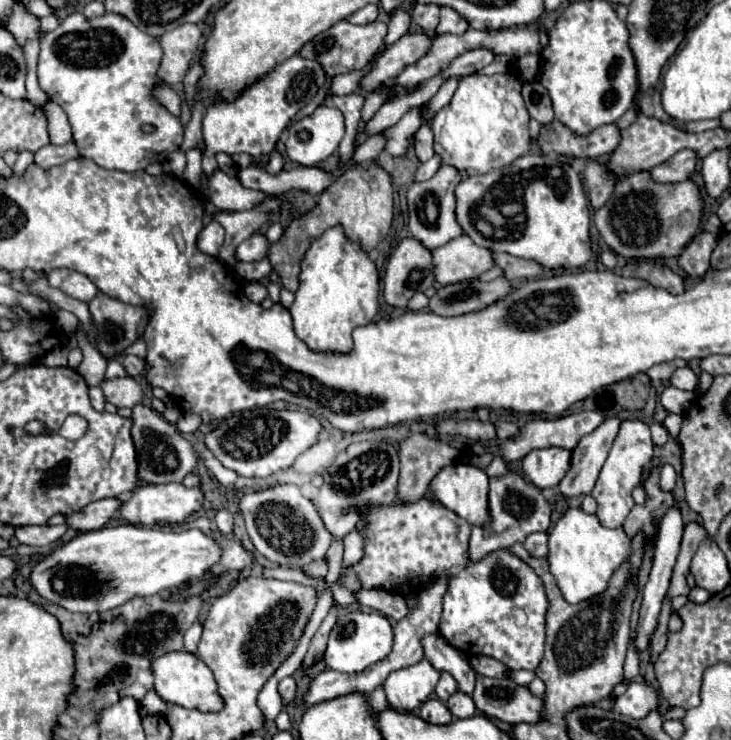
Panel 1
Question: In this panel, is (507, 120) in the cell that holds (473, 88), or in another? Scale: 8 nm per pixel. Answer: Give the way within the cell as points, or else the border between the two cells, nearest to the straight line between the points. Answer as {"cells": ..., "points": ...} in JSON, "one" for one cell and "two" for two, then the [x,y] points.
{"cells":"one","points":[[495,122]]}

